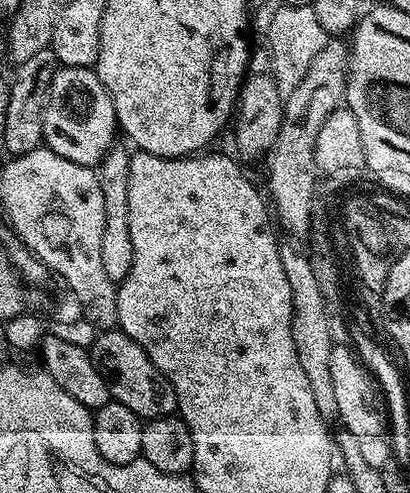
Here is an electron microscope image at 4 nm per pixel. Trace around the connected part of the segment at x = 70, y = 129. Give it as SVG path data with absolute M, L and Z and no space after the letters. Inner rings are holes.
M58 66L45 98L43 113L43 143L49 150L75 161L75 165L96 168L119 135L115 105L91 67Z

